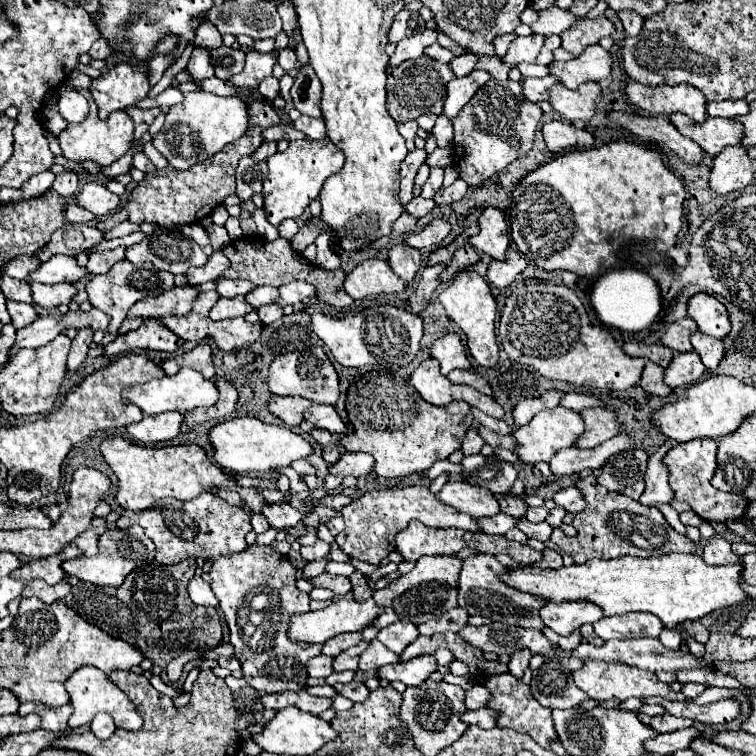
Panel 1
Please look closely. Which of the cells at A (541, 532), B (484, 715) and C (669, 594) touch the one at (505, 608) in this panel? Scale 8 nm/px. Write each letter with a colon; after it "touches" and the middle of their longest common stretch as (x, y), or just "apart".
A: apart
B: apart
C: touches (520, 589)

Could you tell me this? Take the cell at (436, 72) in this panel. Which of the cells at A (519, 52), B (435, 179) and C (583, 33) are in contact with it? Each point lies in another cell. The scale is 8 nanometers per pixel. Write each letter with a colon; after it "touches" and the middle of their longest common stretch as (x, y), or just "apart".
A: apart
B: apart
C: apart

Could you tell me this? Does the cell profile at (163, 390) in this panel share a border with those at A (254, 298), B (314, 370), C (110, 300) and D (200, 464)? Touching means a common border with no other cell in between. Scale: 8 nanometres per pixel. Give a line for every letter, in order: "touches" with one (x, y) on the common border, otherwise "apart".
A: apart
B: apart
C: apart
D: apart

